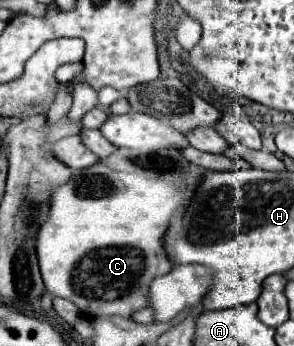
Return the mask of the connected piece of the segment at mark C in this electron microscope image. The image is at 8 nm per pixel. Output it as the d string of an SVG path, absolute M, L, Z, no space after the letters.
M105 164L75 170L67 184L55 188L49 220L39 228L37 254L45 288L53 296L75 302L83 316L131 318L131 314L149 306L147 292L151 282L173 268L165 254L163 238L179 200L179 190L161 180L147 180L143 176L125 172L115 172L115 176L111 176L111 168Z

